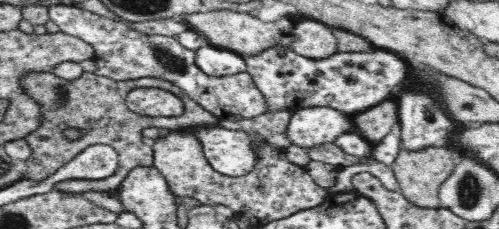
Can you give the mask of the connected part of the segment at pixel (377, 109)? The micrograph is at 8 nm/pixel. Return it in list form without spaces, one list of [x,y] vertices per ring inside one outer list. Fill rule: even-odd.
[[[386,100],[351,118],[352,124],[358,127],[363,139],[370,145],[376,145],[390,133],[392,126],[399,121],[398,115],[398,105],[391,100]]]

